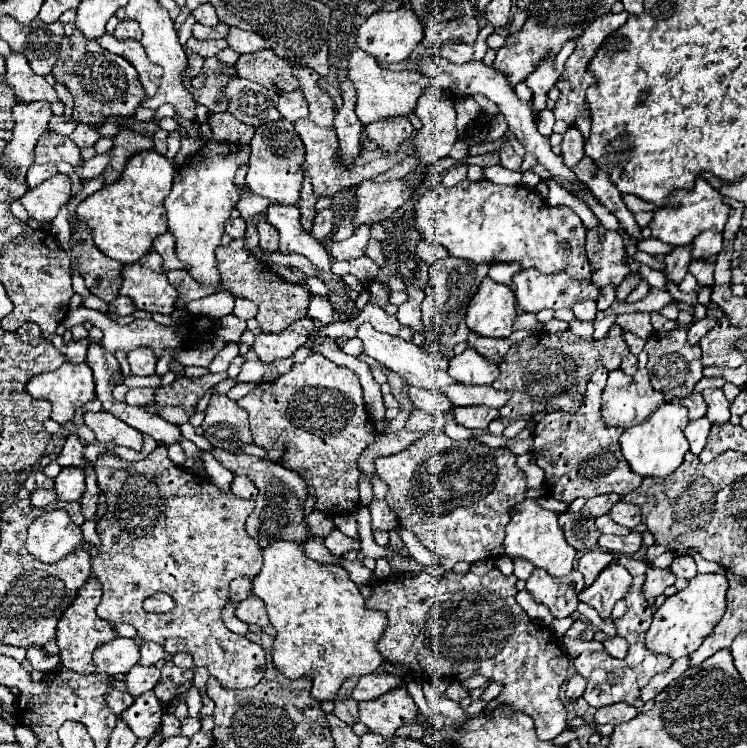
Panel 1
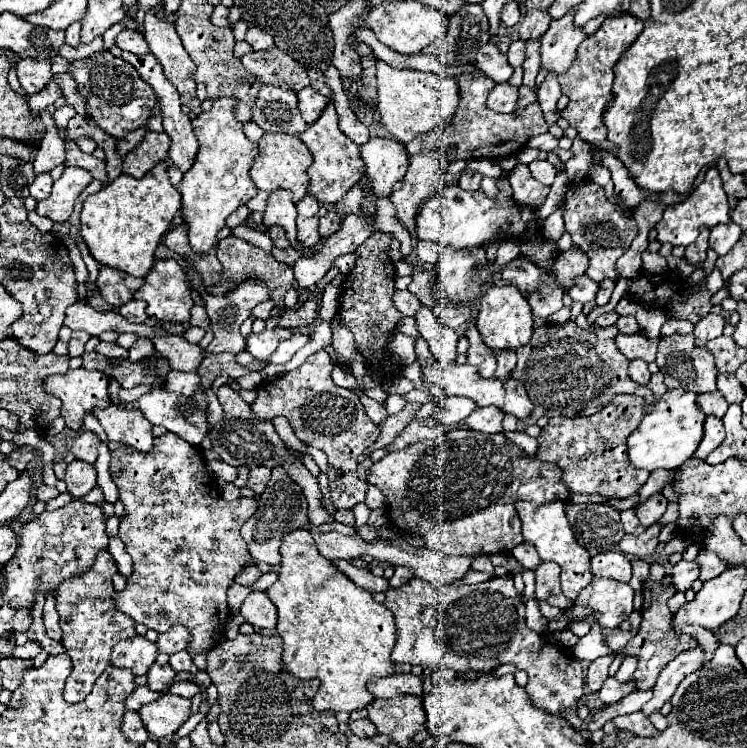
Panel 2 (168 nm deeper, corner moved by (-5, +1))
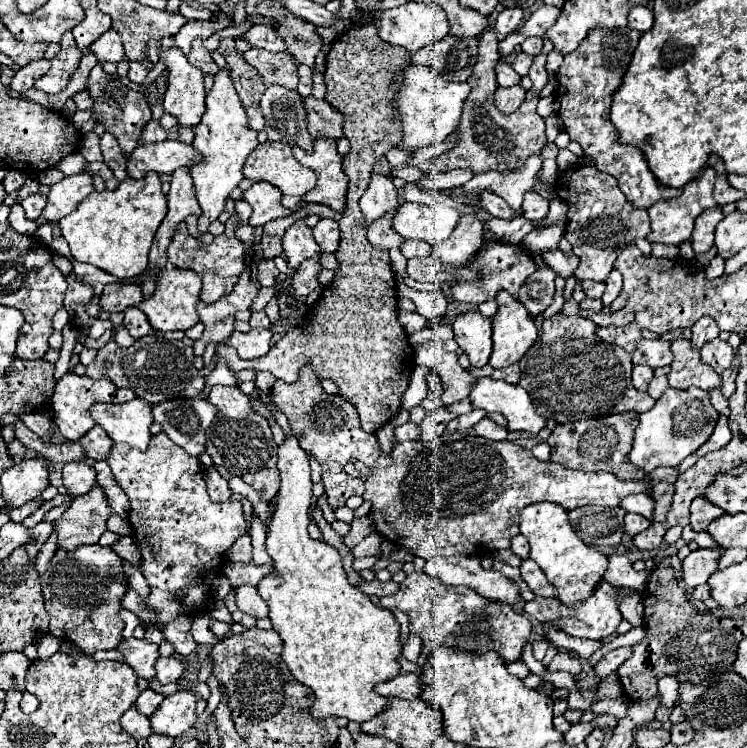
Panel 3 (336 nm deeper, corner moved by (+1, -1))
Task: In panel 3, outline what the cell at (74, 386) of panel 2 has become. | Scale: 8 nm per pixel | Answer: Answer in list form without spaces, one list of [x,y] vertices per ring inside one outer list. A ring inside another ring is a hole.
[[[64,374],[56,386],[54,386],[54,394],[52,394],[52,416],[54,416],[54,422],[58,424],[60,432],[64,438],[68,440],[80,440],[90,428],[94,428],[94,420],[92,416],[88,414],[90,406],[96,404],[96,402],[112,402],[116,394],[116,386],[108,380],[108,378],[102,378],[102,380],[92,380],[88,376],[78,376],[78,374]]]

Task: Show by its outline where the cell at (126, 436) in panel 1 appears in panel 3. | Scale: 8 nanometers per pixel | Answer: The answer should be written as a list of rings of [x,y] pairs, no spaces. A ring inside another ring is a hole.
[[[134,398],[124,404],[94,404],[90,408],[92,418],[100,424],[112,442],[124,442],[136,450],[146,450],[150,442],[152,414],[150,404],[144,398]]]

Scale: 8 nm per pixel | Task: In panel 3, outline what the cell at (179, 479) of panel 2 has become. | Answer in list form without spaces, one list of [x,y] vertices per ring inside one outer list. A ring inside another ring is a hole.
[[[164,432],[152,436],[148,450],[140,452],[130,448],[128,444],[114,444],[108,464],[112,468],[112,476],[118,486],[126,492],[130,500],[128,522],[132,526],[134,540],[140,548],[140,572],[144,574],[150,596],[144,600],[144,606],[158,614],[158,628],[174,622],[178,616],[196,616],[200,612],[208,612],[208,600],[212,596],[214,578],[220,576],[220,570],[226,564],[226,552],[234,544],[234,540],[246,532],[246,518],[240,502],[212,502],[206,484],[204,484],[204,468],[198,458],[180,450]]]

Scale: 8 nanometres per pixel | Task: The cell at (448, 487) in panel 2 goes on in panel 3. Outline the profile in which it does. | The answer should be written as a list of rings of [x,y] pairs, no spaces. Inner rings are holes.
[[[444,432],[440,438],[428,444],[398,442],[392,450],[392,464],[386,468],[372,468],[366,478],[364,500],[372,502],[370,518],[376,530],[392,544],[408,548],[414,556],[424,560],[452,554],[494,554],[496,550],[510,548],[514,536],[518,536],[518,514],[522,508],[536,502],[562,504],[566,510],[578,506],[610,506],[616,508],[628,494],[650,494],[648,480],[622,482],[608,472],[580,472],[568,470],[560,464],[542,462],[532,456],[530,450],[520,450],[518,444],[502,440],[486,440],[472,432]]]

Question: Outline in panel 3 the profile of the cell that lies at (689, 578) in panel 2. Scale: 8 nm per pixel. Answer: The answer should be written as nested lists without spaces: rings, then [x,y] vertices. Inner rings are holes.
[[[694,550],[682,560],[682,582],[688,588],[698,584],[706,584],[706,580],[716,572],[716,558],[720,558],[714,550]]]

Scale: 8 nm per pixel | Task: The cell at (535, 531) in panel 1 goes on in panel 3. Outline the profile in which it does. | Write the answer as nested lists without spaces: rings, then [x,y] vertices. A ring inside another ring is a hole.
[[[532,504],[520,512],[520,534],[530,542],[530,558],[540,564],[546,578],[556,586],[558,600],[572,606],[580,600],[586,600],[594,586],[602,580],[604,570],[608,568],[606,556],[592,546],[586,546],[576,532],[572,530],[566,510],[560,504]]]

